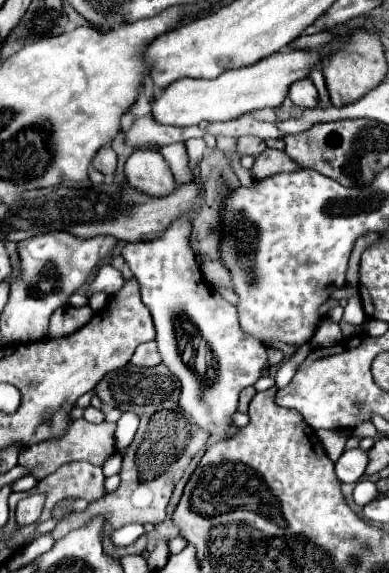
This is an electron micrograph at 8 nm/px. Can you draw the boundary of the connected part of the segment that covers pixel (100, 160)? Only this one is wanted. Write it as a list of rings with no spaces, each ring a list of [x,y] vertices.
[[[107,145],[101,147],[97,151],[97,155],[93,157],[93,167],[97,171],[101,171],[101,173],[113,173],[115,167],[117,167],[117,155],[115,155],[115,151],[111,147],[107,147]]]

